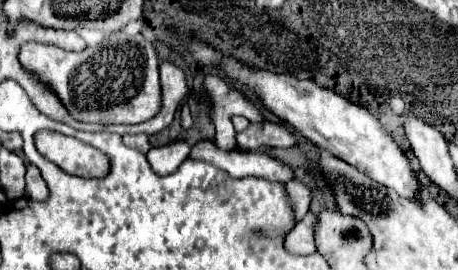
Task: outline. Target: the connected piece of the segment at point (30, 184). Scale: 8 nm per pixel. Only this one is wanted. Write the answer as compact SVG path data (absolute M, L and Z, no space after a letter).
M27 165L25 173L25 196L35 201L41 201L47 197L47 185L34 165Z

